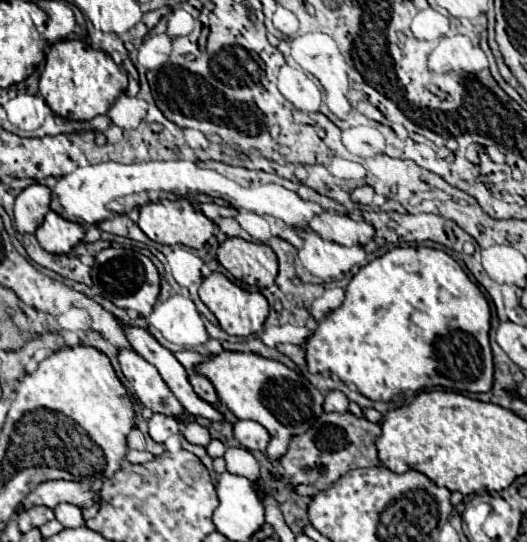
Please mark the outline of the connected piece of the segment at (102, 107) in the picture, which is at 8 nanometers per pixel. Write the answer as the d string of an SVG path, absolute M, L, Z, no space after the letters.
M59 40L51 46L47 54L47 66L39 78L39 94L45 98L47 106L53 110L55 116L61 116L65 120L91 120L97 114L107 114L109 106L115 102L115 98L127 88L127 74L111 60L109 54L101 50L93 50L81 40Z

